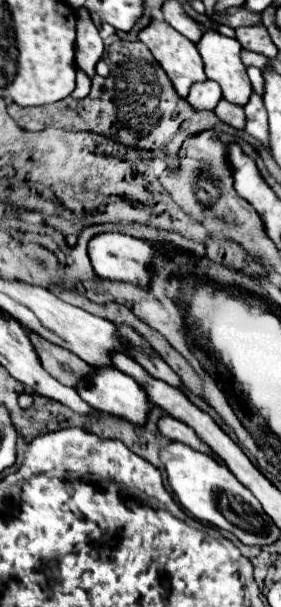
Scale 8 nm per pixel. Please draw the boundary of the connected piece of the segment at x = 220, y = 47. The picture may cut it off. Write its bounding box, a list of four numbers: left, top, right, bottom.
[197,30,251,106]

